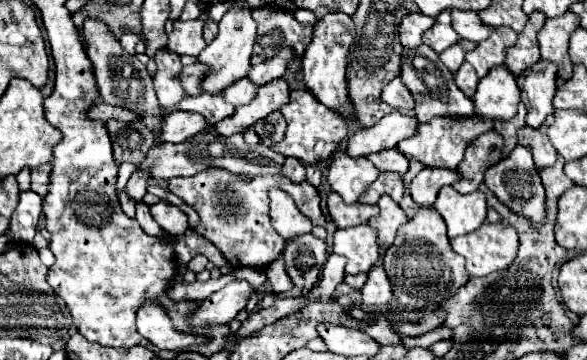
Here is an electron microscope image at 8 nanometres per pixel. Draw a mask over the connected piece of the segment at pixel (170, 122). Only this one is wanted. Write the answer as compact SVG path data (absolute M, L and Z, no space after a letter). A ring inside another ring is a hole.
M171 112L165 116L163 132L159 138L163 142L181 142L207 128L209 128L209 124L207 124L205 116L201 116L197 112Z

